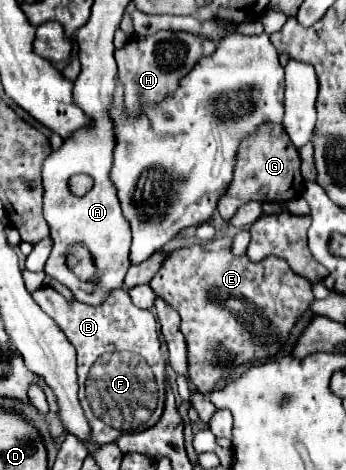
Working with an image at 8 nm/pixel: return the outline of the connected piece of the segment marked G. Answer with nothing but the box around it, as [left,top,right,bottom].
[218,122,304,220]

